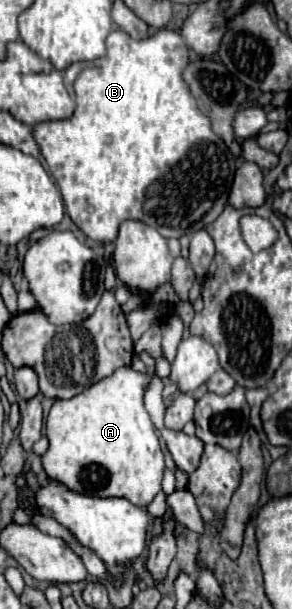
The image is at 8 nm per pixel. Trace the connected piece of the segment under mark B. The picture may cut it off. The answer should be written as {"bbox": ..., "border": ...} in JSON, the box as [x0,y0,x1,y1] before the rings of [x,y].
{"bbox":[32,29,236,243],"border":[[[116,29],[108,35],[108,53],[106,57],[102,59],[96,59],[92,63],[86,63],[82,67],[82,71],[76,75],[76,81],[74,81],[74,95],[76,95],[76,111],[70,119],[62,119],[62,121],[46,121],[46,123],[38,123],[36,127],[32,127],[32,133],[34,133],[34,139],[36,143],[40,145],[40,151],[42,155],[46,157],[46,163],[48,163],[48,171],[52,173],[56,185],[60,187],[62,191],[62,197],[64,197],[64,205],[68,209],[68,215],[70,219],[94,241],[100,241],[100,243],[112,243],[118,235],[118,227],[122,221],[126,219],[136,219],[136,221],[142,221],[150,227],[154,227],[162,237],[170,239],[170,237],[176,237],[180,239],[182,235],[188,235],[192,237],[194,231],[200,231],[200,229],[206,229],[226,207],[228,203],[228,195],[230,195],[230,187],[232,187],[232,179],[234,179],[234,171],[236,171],[236,161],[234,161],[234,155],[230,153],[230,149],[222,143],[220,137],[216,137],[216,133],[212,131],[212,125],[210,125],[210,119],[198,109],[196,105],[196,99],[192,97],[190,93],[190,87],[188,83],[184,81],[182,73],[184,73],[184,67],[186,63],[190,61],[188,59],[188,47],[182,39],[182,35],[178,31],[172,31],[172,29],[158,29],[156,33],[148,35],[146,39],[132,39],[130,35],[126,35],[126,31],[122,29]]]}

